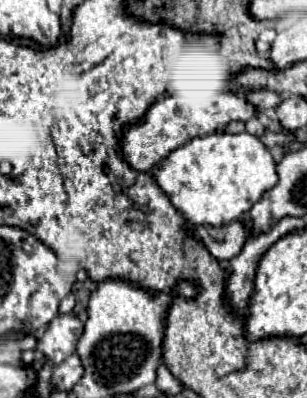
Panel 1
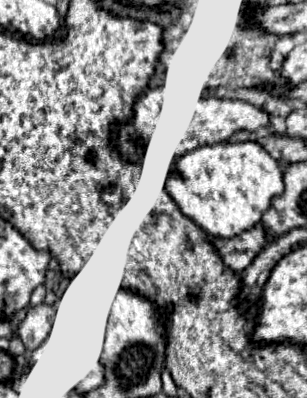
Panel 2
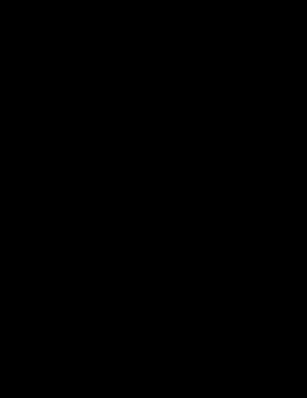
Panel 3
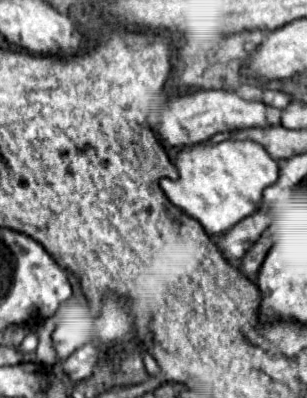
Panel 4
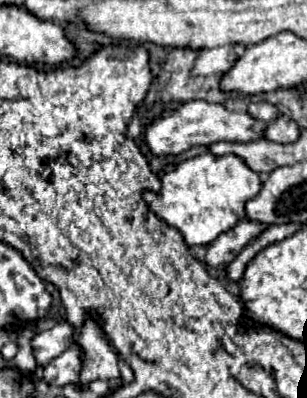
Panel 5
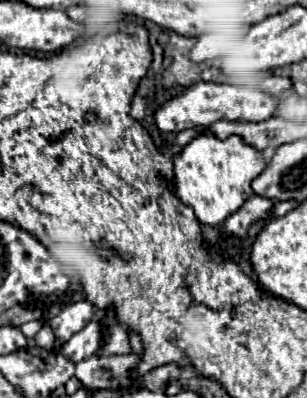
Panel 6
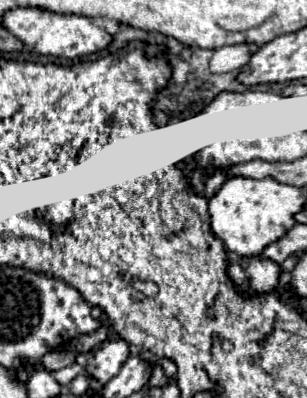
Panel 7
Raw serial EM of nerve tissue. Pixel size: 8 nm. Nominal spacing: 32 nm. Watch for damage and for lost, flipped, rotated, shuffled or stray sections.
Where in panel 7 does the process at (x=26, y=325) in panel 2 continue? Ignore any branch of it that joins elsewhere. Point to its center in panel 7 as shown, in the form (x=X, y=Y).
(x=109, y=359)

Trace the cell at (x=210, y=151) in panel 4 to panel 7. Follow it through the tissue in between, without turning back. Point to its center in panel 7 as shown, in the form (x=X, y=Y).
(x=252, y=214)

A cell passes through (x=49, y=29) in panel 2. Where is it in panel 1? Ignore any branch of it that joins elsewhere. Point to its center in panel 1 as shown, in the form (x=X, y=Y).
(x=20, y=12)

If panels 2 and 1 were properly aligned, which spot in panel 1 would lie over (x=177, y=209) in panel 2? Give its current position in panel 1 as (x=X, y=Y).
(x=169, y=204)

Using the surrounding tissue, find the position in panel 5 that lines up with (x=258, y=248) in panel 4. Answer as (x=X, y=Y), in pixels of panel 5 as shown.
(x=238, y=260)

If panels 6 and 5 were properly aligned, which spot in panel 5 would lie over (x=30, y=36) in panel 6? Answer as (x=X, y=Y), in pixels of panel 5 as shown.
(x=31, y=49)

